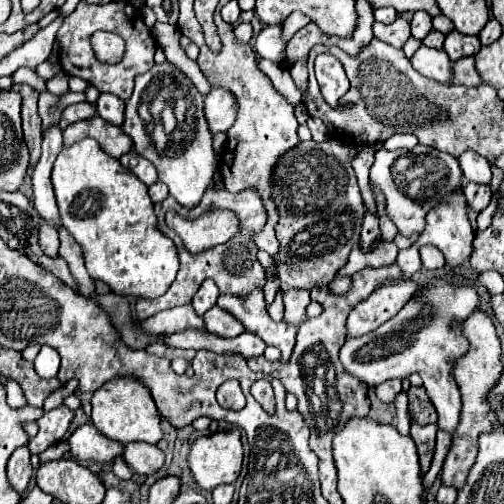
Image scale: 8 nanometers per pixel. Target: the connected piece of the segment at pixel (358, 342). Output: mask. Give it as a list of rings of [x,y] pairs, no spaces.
[[[445,276],[433,278],[415,298],[411,298],[399,314],[389,318],[377,330],[359,338],[347,338],[341,348],[341,362],[349,374],[369,386],[377,386],[389,378],[405,378],[419,374],[425,390],[437,408],[437,426],[455,432],[461,412],[459,386],[453,378],[453,364],[469,350],[467,338],[461,334],[463,322],[479,310],[479,294],[475,284],[453,284]]]

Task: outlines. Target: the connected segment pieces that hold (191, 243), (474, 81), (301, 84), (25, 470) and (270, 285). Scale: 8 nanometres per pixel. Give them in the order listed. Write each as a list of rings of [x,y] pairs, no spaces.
[[[171,210],[167,212],[167,224],[181,236],[191,254],[223,244],[239,234],[239,220],[229,210],[207,210],[193,220],[185,220]]]
[[[459,58],[453,64],[453,82],[463,86],[481,86],[483,80],[479,78],[479,72],[475,70],[475,58]]]
[[[301,60],[301,62],[293,64],[291,76],[293,76],[295,86],[305,94],[307,92],[307,60]]]
[[[21,446],[13,452],[13,456],[9,458],[9,464],[7,464],[7,476],[9,476],[9,482],[13,484],[13,488],[23,494],[29,480],[31,480],[31,474],[33,474],[33,468],[31,468],[31,454],[29,454],[29,448],[27,446]]]
[[[267,280],[264,286],[264,298],[267,305],[271,304],[280,291],[280,280]]]

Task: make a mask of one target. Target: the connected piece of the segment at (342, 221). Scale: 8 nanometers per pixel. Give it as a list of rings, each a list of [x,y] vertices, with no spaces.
[[[329,138],[327,142],[299,142],[299,146],[287,150],[283,158],[279,158],[277,168],[273,170],[273,202],[279,212],[279,224],[275,226],[275,234],[279,240],[279,254],[275,260],[275,276],[297,278],[297,288],[313,288],[313,286],[329,286],[335,272],[347,262],[349,252],[355,242],[359,242],[361,222],[365,216],[363,198],[357,186],[355,172],[351,168],[351,158],[357,154],[353,146],[347,142],[339,142],[339,138]]]

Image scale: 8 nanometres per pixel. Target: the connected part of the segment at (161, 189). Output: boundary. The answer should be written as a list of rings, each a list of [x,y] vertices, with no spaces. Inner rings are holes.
[[[155,182],[153,186],[149,186],[149,196],[151,196],[153,202],[161,202],[161,200],[165,200],[165,198],[169,196],[167,186],[165,186],[163,182]]]

